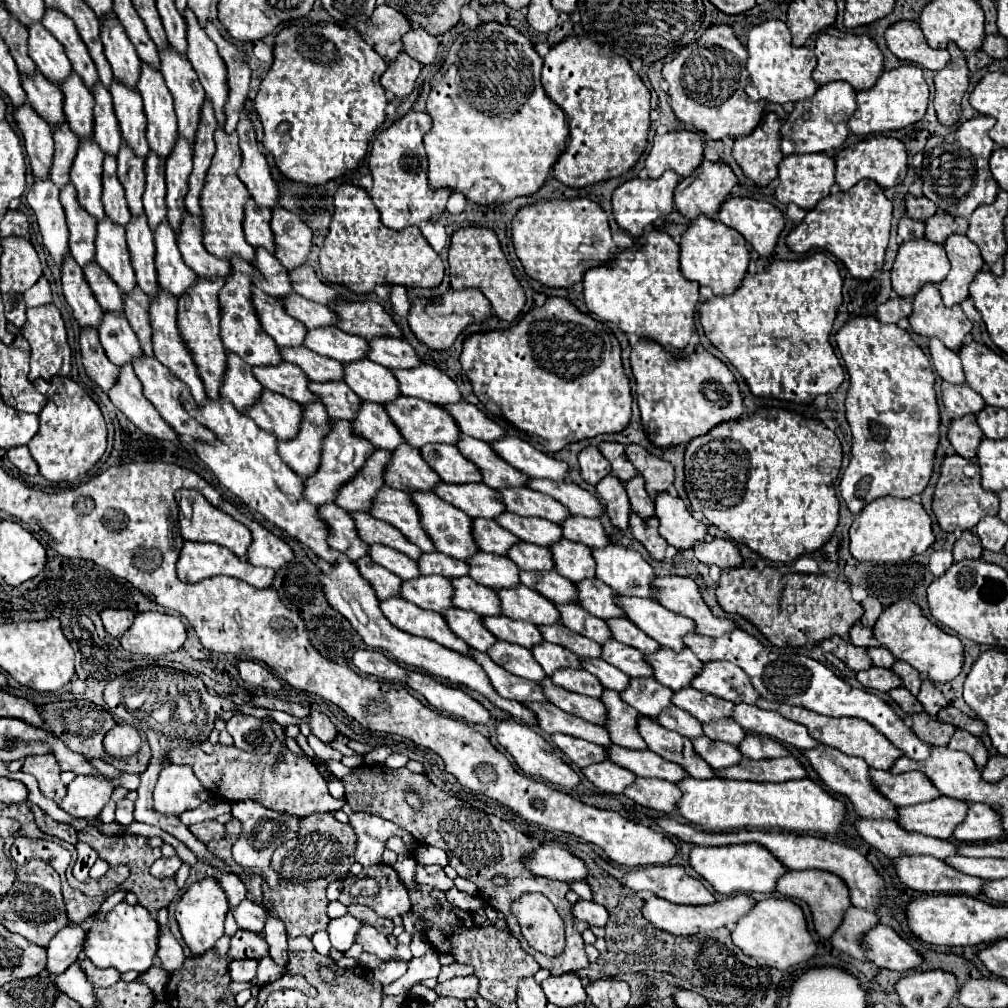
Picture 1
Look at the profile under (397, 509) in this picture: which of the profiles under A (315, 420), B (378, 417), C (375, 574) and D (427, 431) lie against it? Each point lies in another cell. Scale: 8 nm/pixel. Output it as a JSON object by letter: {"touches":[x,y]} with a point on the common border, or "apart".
{"A":"apart","B":"apart","C":"apart","D":"apart"}

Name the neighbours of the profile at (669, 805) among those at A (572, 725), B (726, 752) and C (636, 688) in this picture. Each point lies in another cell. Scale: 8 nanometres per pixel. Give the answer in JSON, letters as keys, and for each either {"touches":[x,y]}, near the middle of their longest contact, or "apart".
{"A":"apart","B":"apart","C":"apart"}

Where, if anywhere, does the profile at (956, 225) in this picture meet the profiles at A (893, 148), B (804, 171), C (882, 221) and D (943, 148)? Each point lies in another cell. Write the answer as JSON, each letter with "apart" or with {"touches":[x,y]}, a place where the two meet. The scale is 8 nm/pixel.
{"A":"apart","B":"apart","C":"apart","D":{"touches":[952,214]}}

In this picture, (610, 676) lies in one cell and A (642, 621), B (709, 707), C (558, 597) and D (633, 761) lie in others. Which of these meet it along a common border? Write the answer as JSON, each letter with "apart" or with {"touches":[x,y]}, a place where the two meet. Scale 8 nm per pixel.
{"A":"apart","B":"apart","C":"apart","D":"apart"}

